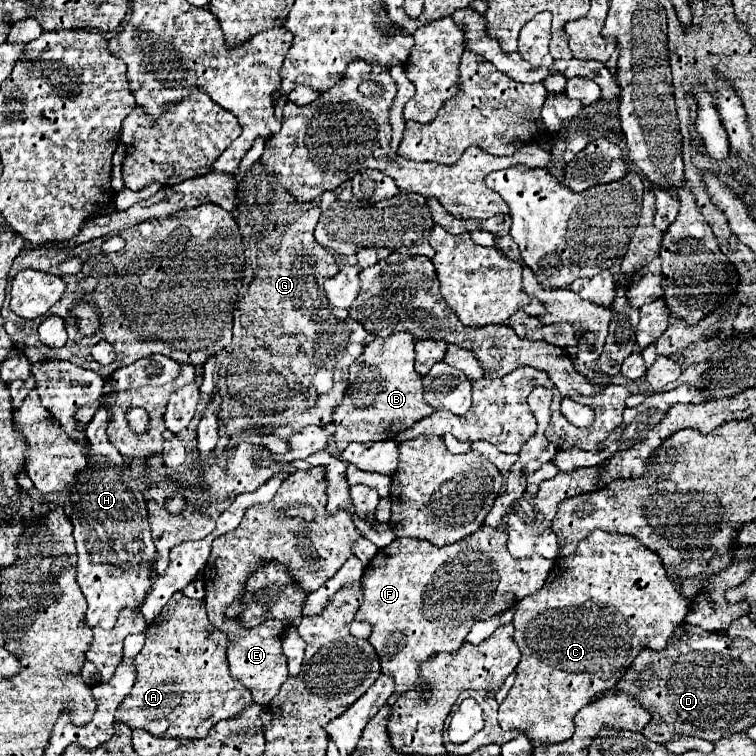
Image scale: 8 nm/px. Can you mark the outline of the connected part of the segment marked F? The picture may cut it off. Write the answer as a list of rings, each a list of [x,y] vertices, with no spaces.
[[[482,526],[476,534],[470,534],[468,538],[442,548],[416,538],[396,538],[390,546],[382,548],[364,572],[364,602],[356,612],[356,620],[366,620],[372,624],[370,644],[380,656],[382,674],[394,678],[394,694],[400,696],[408,690],[416,690],[422,694],[424,700],[428,700],[430,690],[420,678],[420,666],[440,652],[452,654],[460,650],[464,636],[474,622],[502,614],[514,608],[520,598],[526,598],[540,590],[550,574],[552,564],[552,560],[546,560],[540,554],[528,558],[510,556],[506,548],[506,530],[490,526]]]

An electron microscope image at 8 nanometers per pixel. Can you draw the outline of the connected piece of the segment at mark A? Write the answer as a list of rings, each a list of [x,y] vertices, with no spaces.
[[[176,592],[170,602],[164,606],[162,614],[156,616],[156,622],[148,626],[146,630],[146,642],[144,648],[136,654],[134,666],[136,666],[136,682],[132,686],[132,692],[124,698],[120,708],[116,710],[116,722],[126,724],[128,728],[140,728],[154,736],[164,738],[204,738],[208,730],[218,720],[228,720],[236,716],[242,708],[252,704],[250,692],[236,682],[230,676],[226,656],[226,634],[220,630],[214,630],[210,620],[206,618],[204,602],[202,600],[190,600]]]

